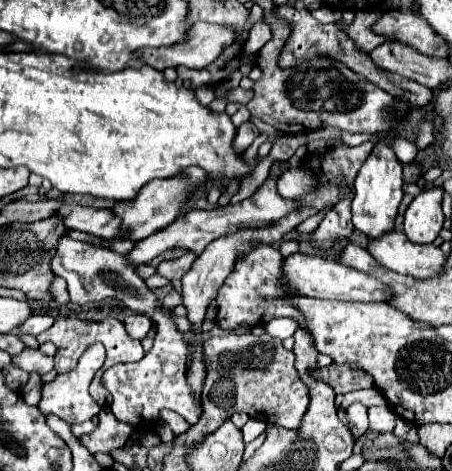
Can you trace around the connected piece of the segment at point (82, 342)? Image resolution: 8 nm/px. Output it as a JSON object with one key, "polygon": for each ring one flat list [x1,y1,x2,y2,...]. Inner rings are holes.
{"polygon":[[58,315,56,321,54,321,54,325,52,325,48,331,40,333,36,339,38,339,38,343,50,341,50,343,54,343,54,345,58,347,58,351,56,351,56,355,54,355,54,361,56,361,56,367,54,367,54,369,56,369,58,373,68,373,68,371,72,371,72,369,78,365,80,355,82,355,90,345,102,343,102,345,106,347,106,361,104,361,102,369,94,375,94,381,92,381,92,387,90,387,90,395,92,395,102,407,108,407,108,405,110,405,110,399,108,399,110,395,106,393,106,389,104,389,104,385,102,385,102,373,104,373,108,367,116,365,118,361,140,361,140,359,144,357,142,345,140,345,140,343,134,343,134,341,128,337,124,325,122,325,118,319,114,319,114,317,106,317,106,319,102,319,102,321,82,321,82,319,78,319,78,317]]}

